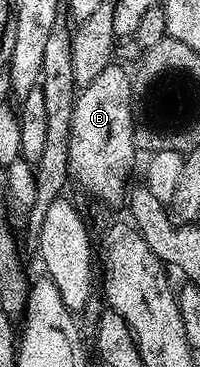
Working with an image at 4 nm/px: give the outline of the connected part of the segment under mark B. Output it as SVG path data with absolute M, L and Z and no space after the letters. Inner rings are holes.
M122 64L105 67L91 83L78 90L69 131L69 173L91 197L107 205L124 204L128 196L127 176L135 165L137 146L131 107L132 74Z

